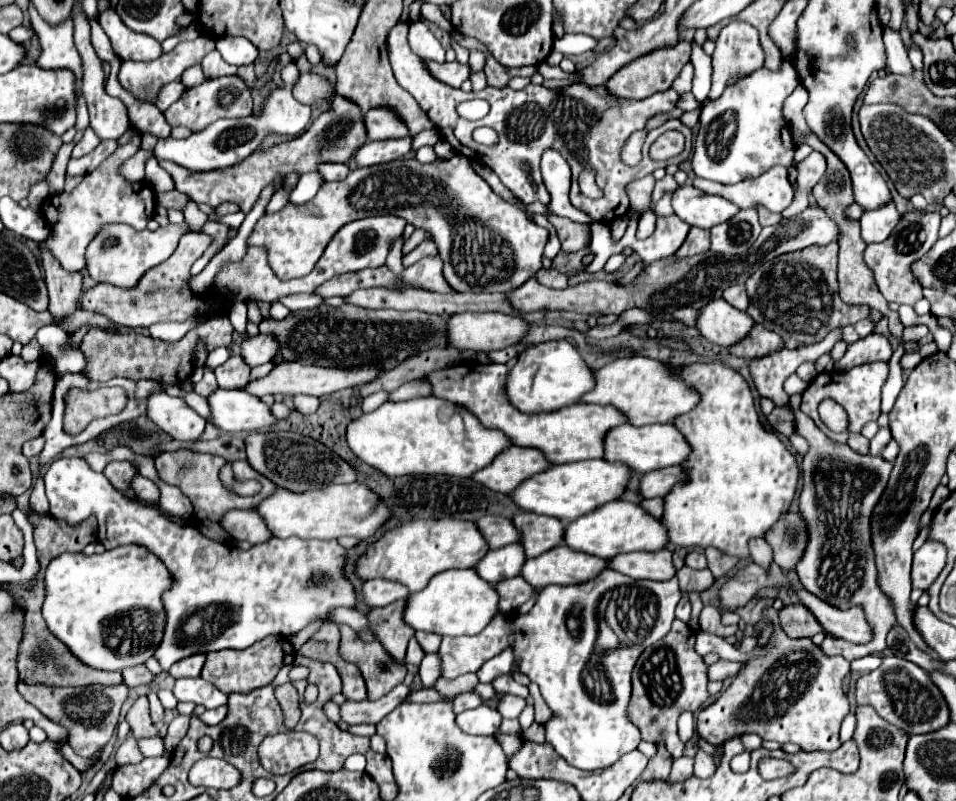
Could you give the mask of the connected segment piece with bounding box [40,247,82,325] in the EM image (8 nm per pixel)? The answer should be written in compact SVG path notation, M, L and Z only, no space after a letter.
M40 247L40 257L44 265L44 277L46 287L50 293L50 313L56 321L56 325L70 317L70 313L76 311L76 299L82 291L82 275L80 273L66 273L58 261L54 261L50 249Z

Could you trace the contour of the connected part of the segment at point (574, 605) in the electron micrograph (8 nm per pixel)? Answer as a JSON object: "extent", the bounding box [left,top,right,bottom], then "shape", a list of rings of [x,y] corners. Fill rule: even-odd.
{"extent":[440,569,682,769],"shape":[[[606,569],[596,579],[584,583],[584,585],[548,585],[540,591],[536,605],[528,615],[504,615],[498,613],[488,627],[472,637],[444,637],[440,645],[440,657],[442,657],[442,677],[454,679],[458,675],[478,671],[488,659],[496,657],[502,649],[512,647],[516,659],[520,659],[520,671],[530,677],[540,687],[540,693],[548,707],[552,709],[552,725],[544,725],[546,729],[546,743],[554,747],[558,755],[562,755],[570,765],[578,769],[600,769],[610,767],[616,763],[624,753],[638,747],[642,741],[640,729],[634,727],[634,723],[628,717],[628,703],[632,693],[632,669],[642,655],[642,651],[660,641],[674,621],[674,609],[678,601],[682,599],[682,593],[678,589],[678,579],[670,581],[634,581],[618,571]],[[626,587],[636,589],[634,597],[642,593],[642,605],[646,611],[654,617],[652,629],[640,639],[640,643],[618,647],[614,651],[608,651],[604,657],[604,669],[608,675],[608,683],[612,687],[614,703],[600,705],[596,703],[582,685],[582,671],[590,661],[590,655],[596,645],[596,609],[602,599],[602,595],[610,589]]]}

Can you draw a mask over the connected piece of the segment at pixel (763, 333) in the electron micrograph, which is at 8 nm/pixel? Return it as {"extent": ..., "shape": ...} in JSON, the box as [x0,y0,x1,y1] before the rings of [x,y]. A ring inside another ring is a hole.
{"extent":[728,325,782,359],"shape":[[[756,325],[750,333],[750,337],[746,337],[742,343],[730,347],[728,351],[736,357],[744,357],[744,359],[758,359],[758,357],[766,357],[770,353],[782,351],[782,337],[778,337],[778,333],[764,329],[762,325]]]}

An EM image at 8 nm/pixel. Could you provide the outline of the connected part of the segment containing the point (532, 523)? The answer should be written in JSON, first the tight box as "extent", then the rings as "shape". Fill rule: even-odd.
{"extent":[512,513,564,557],"shape":[[[520,513],[512,521],[518,529],[522,529],[522,547],[526,557],[538,557],[564,541],[564,525],[554,517]]]}

